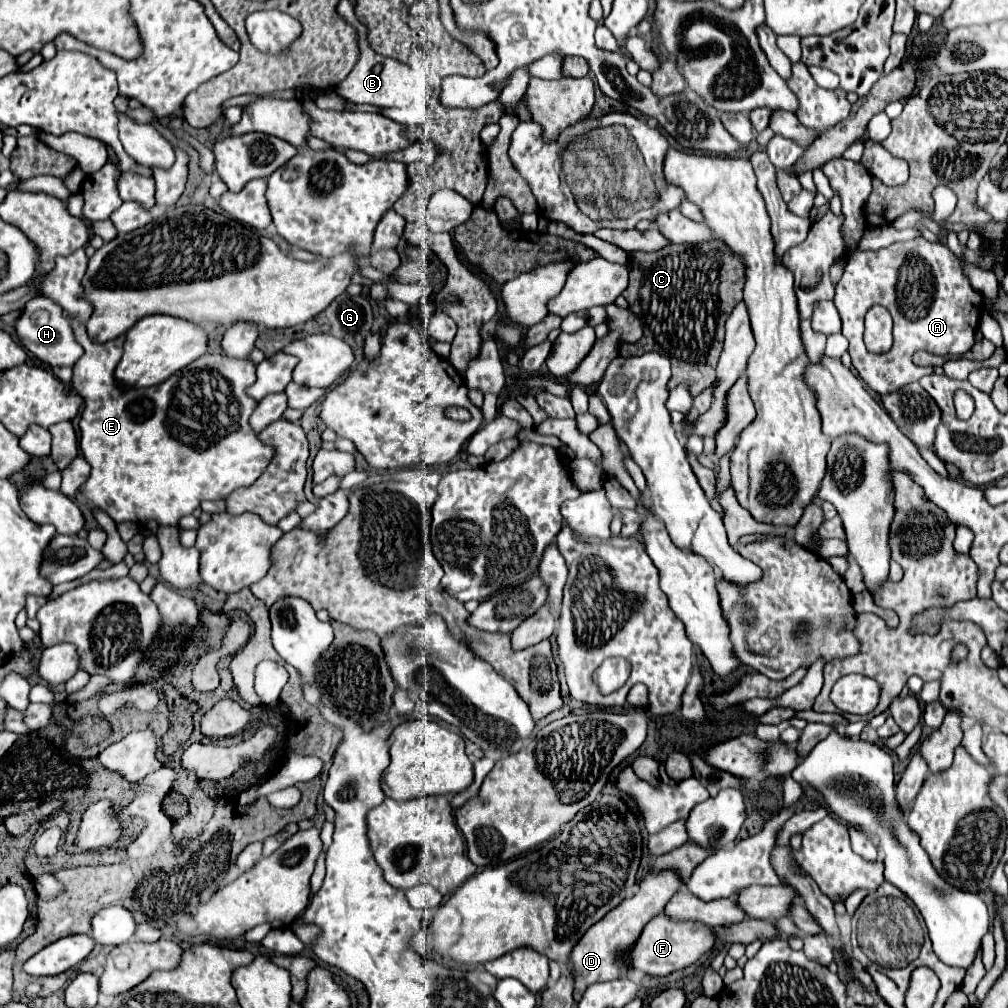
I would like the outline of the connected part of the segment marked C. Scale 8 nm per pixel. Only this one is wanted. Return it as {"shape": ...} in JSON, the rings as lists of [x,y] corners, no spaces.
{"shape":[[[709,240],[697,246],[669,244],[665,246],[665,250],[657,250],[653,254],[633,252],[631,270],[629,270],[629,286],[625,288],[623,296],[629,302],[629,310],[643,324],[643,338],[635,344],[621,342],[619,354],[623,358],[641,356],[643,352],[665,354],[671,362],[671,372],[673,372],[669,380],[669,388],[675,388],[677,384],[687,382],[691,384],[693,396],[701,394],[717,378],[715,368],[721,354],[721,346],[723,346],[725,320],[735,308],[735,304],[743,300],[743,286],[745,286],[745,264],[741,262],[741,258],[737,258],[737,254],[729,250],[729,246],[725,246],[725,242]]]}

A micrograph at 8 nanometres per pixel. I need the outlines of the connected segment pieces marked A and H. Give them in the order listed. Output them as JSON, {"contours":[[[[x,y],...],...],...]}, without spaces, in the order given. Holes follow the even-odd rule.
{"contours":[[[[925,238],[895,242],[891,246],[869,252],[851,250],[847,256],[843,278],[835,286],[833,304],[839,310],[843,322],[843,336],[849,340],[849,354],[853,358],[853,368],[857,370],[861,380],[877,394],[891,394],[929,374],[929,368],[919,368],[913,364],[911,358],[917,350],[925,350],[937,356],[961,356],[969,352],[975,344],[975,330],[983,314],[983,294],[971,286],[969,278],[963,272],[963,264],[977,264],[977,266],[987,266],[987,270],[993,270],[997,262],[1005,262],[1005,258],[981,258],[981,252],[973,252],[973,250],[965,250],[961,260],[945,244],[929,242]],[[875,304],[885,306],[893,316],[893,348],[883,354],[871,354],[863,344],[863,318],[867,310]]],[[[41,294],[31,298],[29,304],[25,304],[25,310],[23,310],[21,318],[17,320],[15,328],[17,328],[17,336],[19,336],[21,344],[31,354],[35,354],[41,362],[45,362],[49,366],[73,366],[83,354],[83,348],[73,338],[69,320],[63,316],[63,310]]]]}

